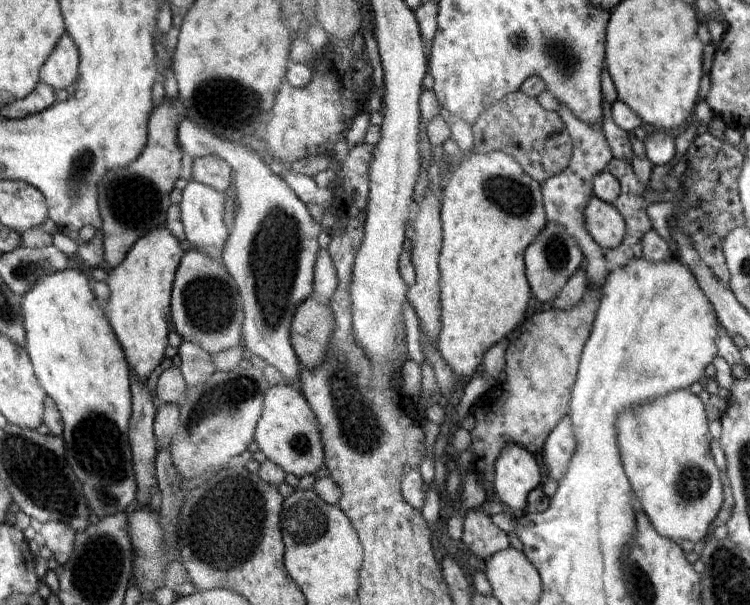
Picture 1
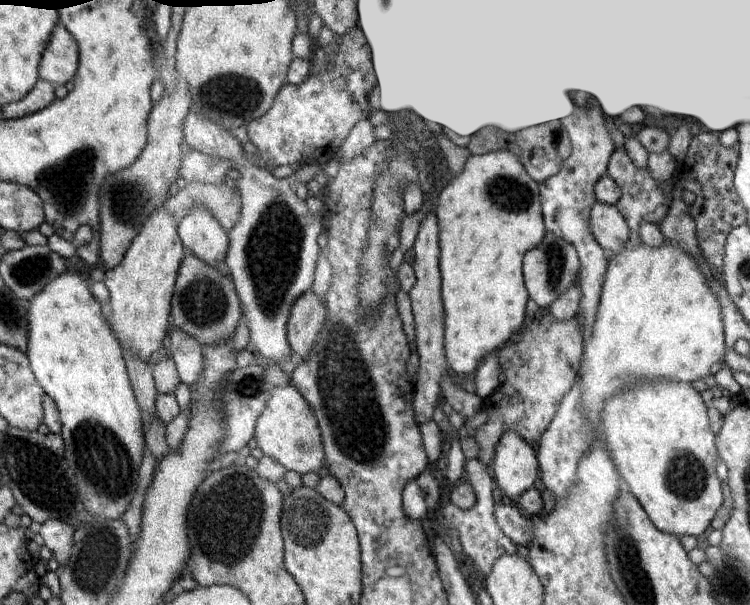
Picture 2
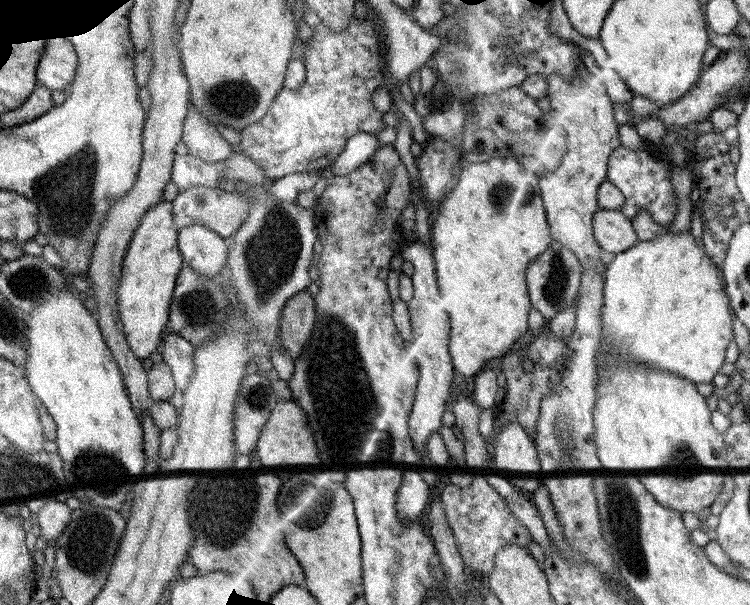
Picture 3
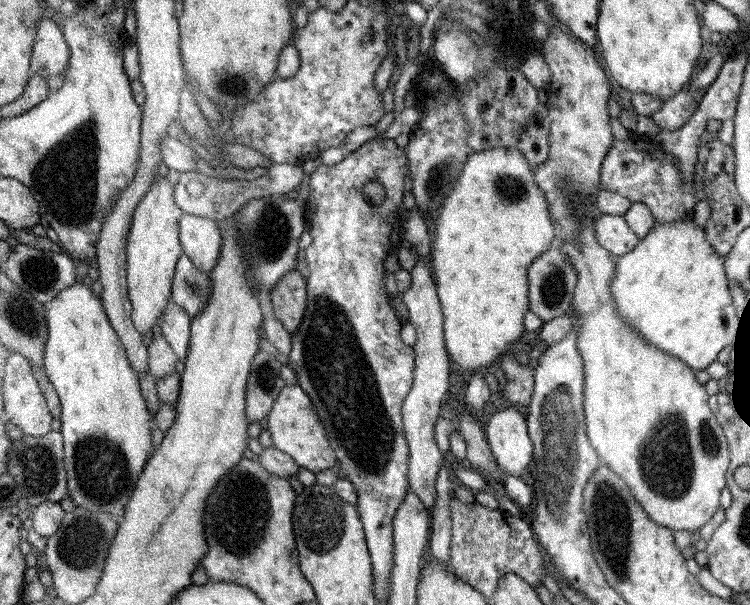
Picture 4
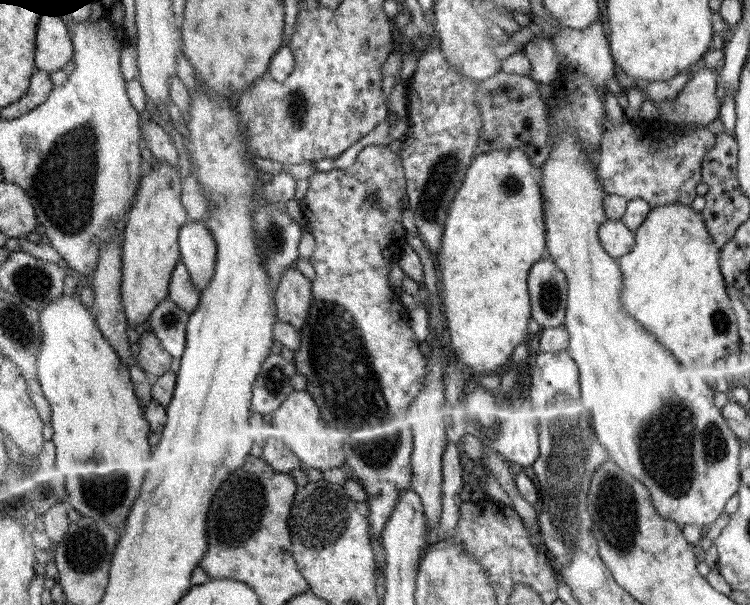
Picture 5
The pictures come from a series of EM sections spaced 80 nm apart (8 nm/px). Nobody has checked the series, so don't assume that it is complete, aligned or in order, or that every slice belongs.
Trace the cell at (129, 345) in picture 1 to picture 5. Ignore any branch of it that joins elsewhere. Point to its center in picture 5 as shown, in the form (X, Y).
(151, 246)

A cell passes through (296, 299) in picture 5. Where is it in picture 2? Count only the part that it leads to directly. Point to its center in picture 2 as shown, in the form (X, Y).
(306, 320)

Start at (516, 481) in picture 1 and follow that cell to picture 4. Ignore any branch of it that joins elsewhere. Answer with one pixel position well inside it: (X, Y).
(508, 435)

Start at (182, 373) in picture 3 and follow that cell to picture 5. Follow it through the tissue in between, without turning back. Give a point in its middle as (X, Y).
(171, 323)

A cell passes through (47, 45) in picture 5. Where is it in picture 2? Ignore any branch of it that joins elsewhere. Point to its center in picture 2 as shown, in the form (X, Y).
(61, 63)

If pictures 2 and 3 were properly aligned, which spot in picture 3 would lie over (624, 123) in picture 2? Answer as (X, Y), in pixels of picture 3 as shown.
(626, 124)

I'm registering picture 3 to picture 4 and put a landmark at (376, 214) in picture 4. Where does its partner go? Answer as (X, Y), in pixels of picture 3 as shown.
(382, 225)

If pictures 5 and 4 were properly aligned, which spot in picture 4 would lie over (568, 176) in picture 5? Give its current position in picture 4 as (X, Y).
(568, 178)

